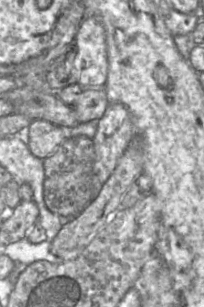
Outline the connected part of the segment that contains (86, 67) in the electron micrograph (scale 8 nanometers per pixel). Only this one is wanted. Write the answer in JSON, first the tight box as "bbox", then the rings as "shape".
{"bbox":[74,16,108,88],"shape":[[[87,16],[74,40],[77,47],[78,82],[83,88],[104,88],[108,74],[106,33],[101,20]]]}

